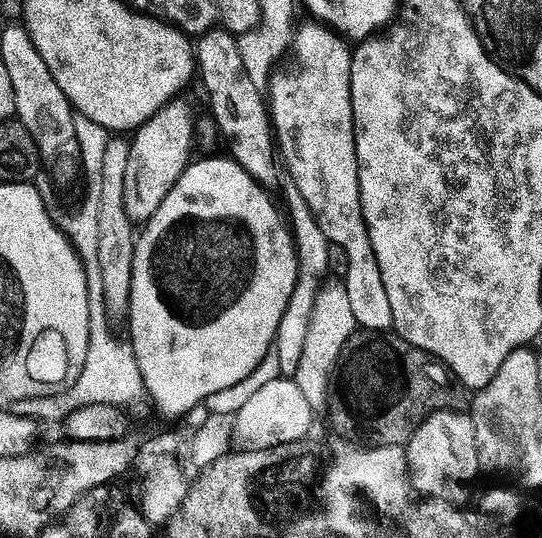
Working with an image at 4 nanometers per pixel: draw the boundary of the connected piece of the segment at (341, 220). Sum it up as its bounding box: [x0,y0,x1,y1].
[269,22,393,332]

